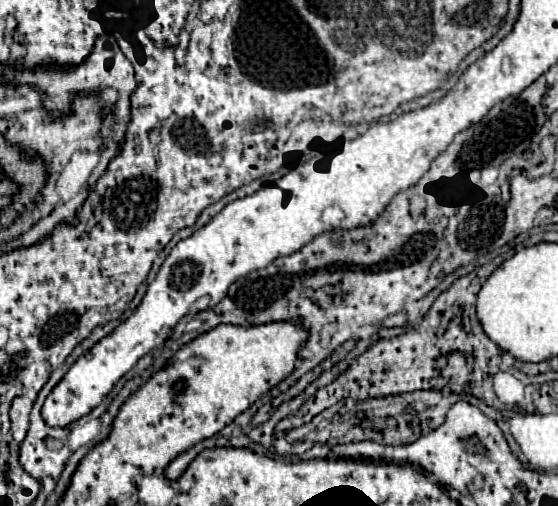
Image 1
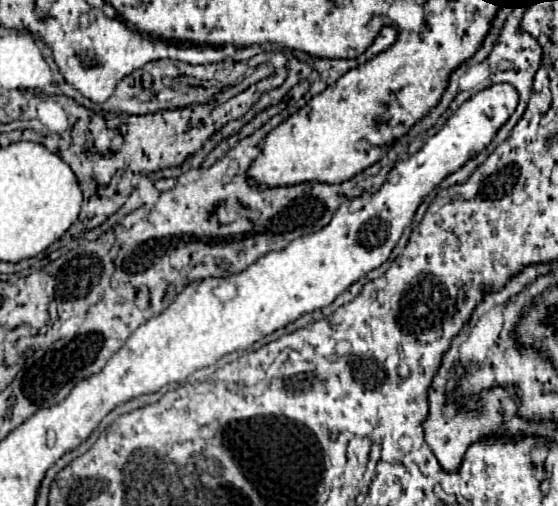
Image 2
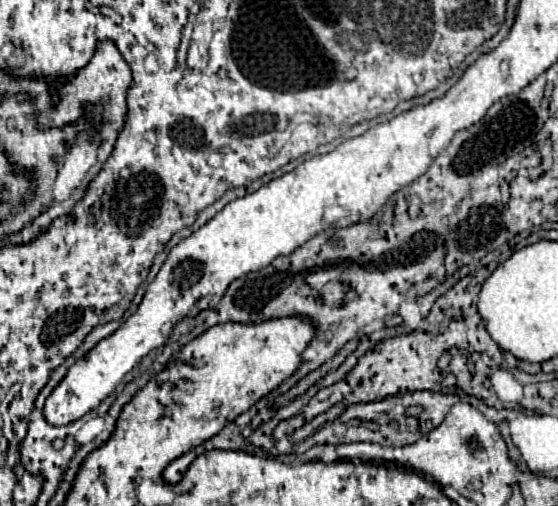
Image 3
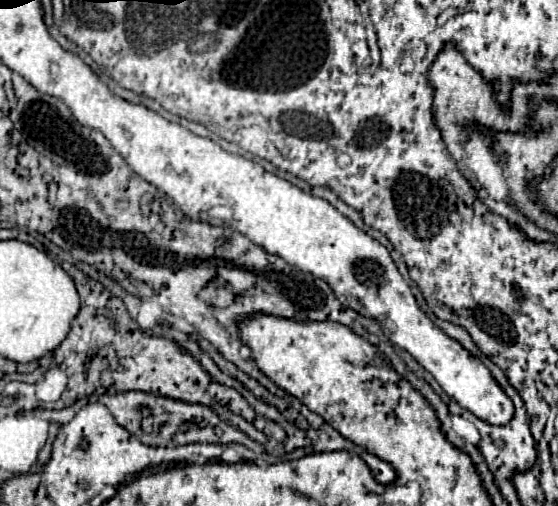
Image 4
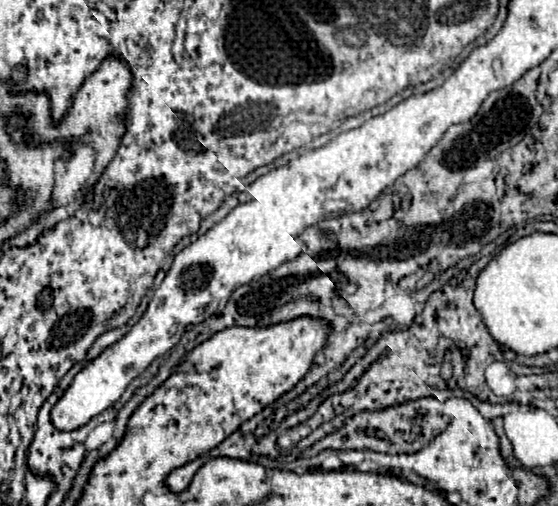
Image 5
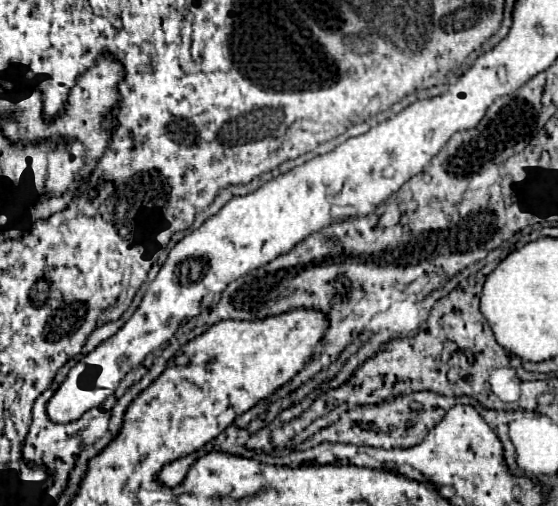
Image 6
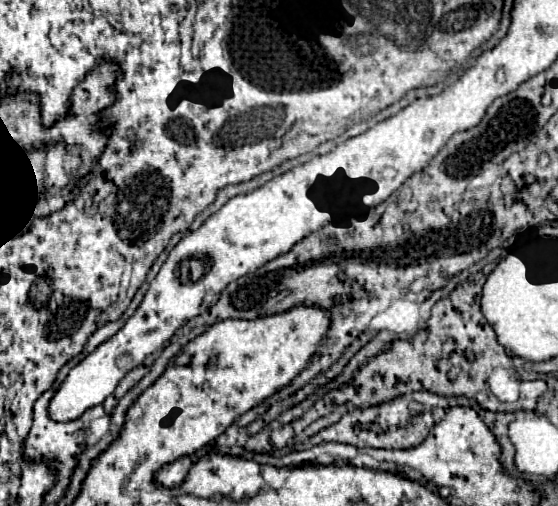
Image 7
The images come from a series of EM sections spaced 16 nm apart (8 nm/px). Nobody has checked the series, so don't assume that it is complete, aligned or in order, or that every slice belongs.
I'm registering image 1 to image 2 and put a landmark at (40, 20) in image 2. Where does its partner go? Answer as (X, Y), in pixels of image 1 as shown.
(521, 483)

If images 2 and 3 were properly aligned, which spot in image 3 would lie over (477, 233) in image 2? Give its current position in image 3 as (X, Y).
(81, 275)

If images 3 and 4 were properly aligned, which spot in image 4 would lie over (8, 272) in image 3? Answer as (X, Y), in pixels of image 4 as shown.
(549, 272)

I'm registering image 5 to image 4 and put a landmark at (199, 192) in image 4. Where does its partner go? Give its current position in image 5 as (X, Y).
(352, 186)

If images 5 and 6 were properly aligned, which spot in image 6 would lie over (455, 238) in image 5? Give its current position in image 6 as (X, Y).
(461, 244)

